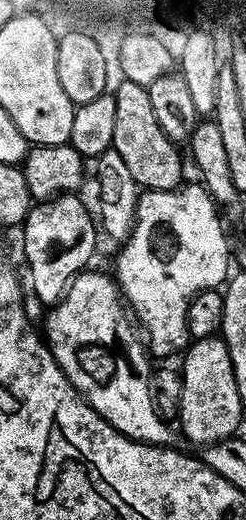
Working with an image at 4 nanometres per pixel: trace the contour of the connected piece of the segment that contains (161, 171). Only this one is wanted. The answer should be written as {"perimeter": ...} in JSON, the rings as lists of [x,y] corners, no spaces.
{"perimeter":[[[128,80],[115,90],[115,136],[112,147],[123,156],[128,171],[137,185],[145,190],[175,190],[182,185],[181,154],[178,147],[163,132],[151,108],[151,96],[146,87]]]}

